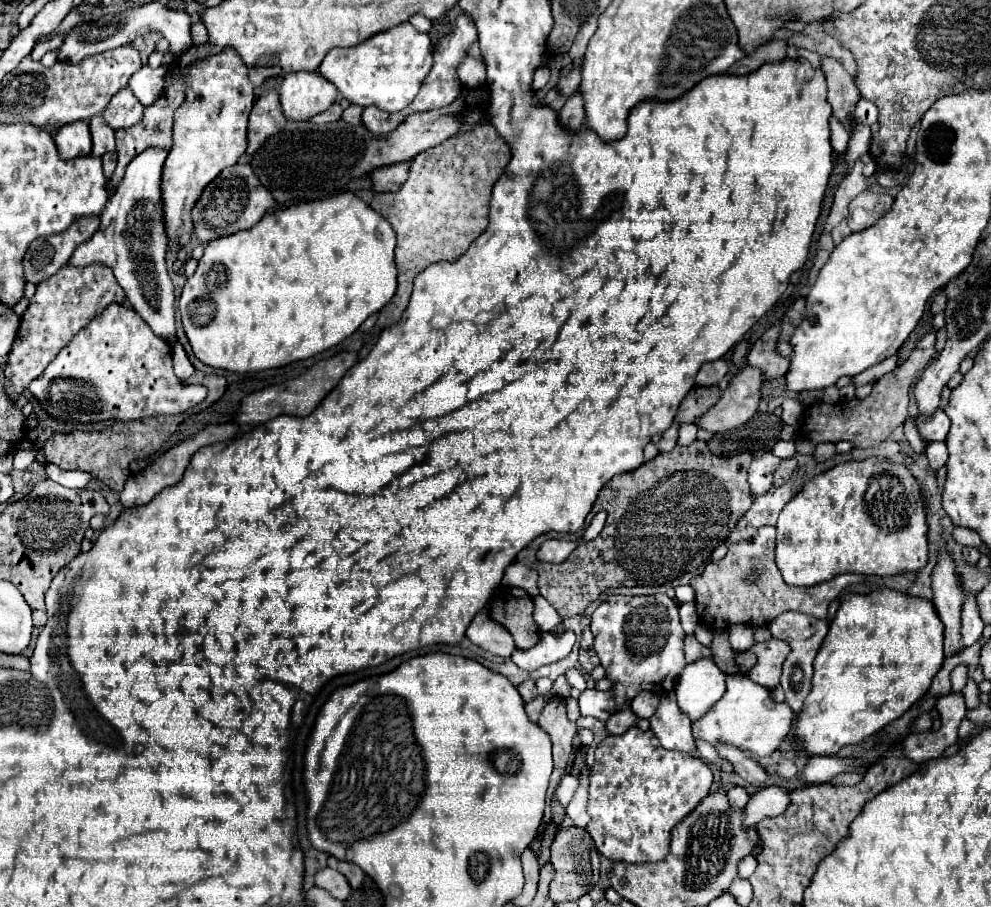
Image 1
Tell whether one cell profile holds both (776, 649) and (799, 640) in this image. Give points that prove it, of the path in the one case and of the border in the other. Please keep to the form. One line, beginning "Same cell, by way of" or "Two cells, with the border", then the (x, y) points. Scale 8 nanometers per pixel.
Two cells, with the border (773, 638), (782, 639), (783, 641), (789, 643), (790, 645), (790, 653), (786, 656), (785, 662), (782, 666), (780, 686)

